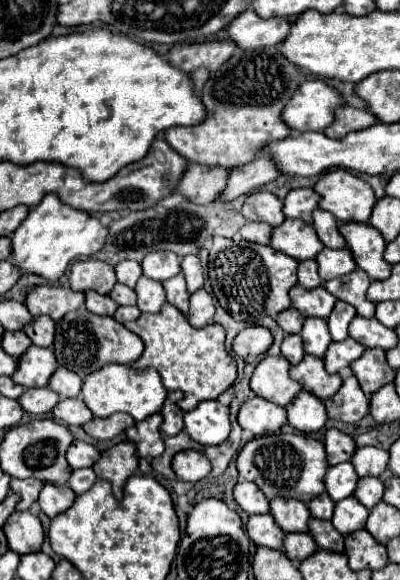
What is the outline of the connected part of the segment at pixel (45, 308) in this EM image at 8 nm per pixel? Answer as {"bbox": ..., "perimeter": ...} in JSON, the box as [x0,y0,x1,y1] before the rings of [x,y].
{"bbox":[27,285,85,321],"perimeter":[[[37,285],[29,291],[27,309],[33,317],[49,315],[53,321],[61,319],[69,311],[77,311],[85,305],[85,295],[75,293],[69,287],[49,287],[49,285]]]}

